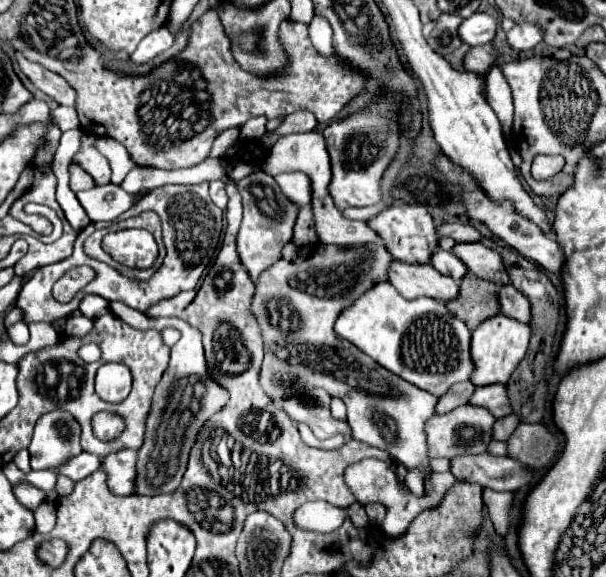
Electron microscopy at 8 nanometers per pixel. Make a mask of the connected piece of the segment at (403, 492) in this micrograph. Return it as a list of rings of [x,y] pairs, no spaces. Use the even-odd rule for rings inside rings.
[[[360,460],[352,466],[348,466],[344,470],[344,482],[360,504],[370,504],[370,502],[384,504],[384,508],[386,508],[386,530],[384,530],[384,534],[390,534],[390,536],[402,534],[402,530],[406,530],[408,522],[412,522],[416,518],[416,514],[422,512],[424,508],[437,506],[444,497],[444,492],[457,481],[456,477],[452,476],[450,472],[432,472],[430,492],[424,492],[422,496],[416,496],[414,492],[410,492],[402,486],[402,482],[398,480],[398,476],[390,468],[390,464],[380,462],[380,460],[372,460],[372,462],[376,462],[376,466],[366,466],[366,460]]]

